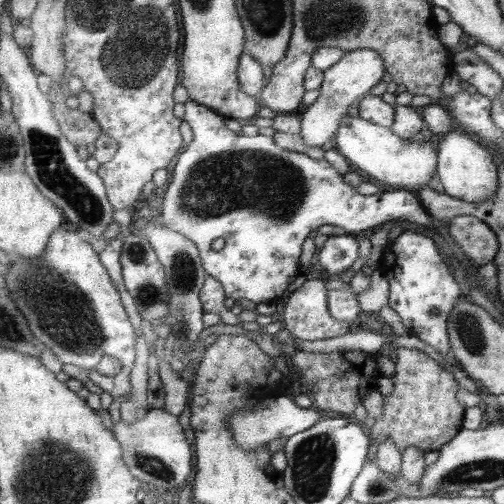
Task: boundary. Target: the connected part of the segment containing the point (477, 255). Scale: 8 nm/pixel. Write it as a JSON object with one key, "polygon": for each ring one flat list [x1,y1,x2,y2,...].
{"polygon":[[475,216,453,218,451,236,457,242,457,246,461,246,465,256,481,268,489,262,495,262,501,250,497,232,493,232,493,228,489,228,487,222,481,222]]}

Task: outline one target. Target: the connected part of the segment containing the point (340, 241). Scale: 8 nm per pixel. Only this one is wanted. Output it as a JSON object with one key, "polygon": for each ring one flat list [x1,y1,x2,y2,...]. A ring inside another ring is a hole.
{"polygon":[[351,234,329,236,325,246,319,250,319,262,329,274,347,272,359,258,359,240]]}

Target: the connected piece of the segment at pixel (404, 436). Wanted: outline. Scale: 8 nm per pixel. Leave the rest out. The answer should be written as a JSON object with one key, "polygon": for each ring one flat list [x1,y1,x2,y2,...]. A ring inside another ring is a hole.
{"polygon":[[401,348,397,352,393,392,391,396,385,396,385,412,371,428,373,452,377,452,387,440,393,440,403,454,409,448,419,448,423,452,437,452,441,456,443,448,465,428,467,408,459,400,459,392,461,388,453,374,439,360,417,348]]}

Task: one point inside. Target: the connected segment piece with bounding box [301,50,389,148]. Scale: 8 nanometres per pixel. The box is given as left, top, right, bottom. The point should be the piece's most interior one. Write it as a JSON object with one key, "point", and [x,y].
{"point":[360,71]}

